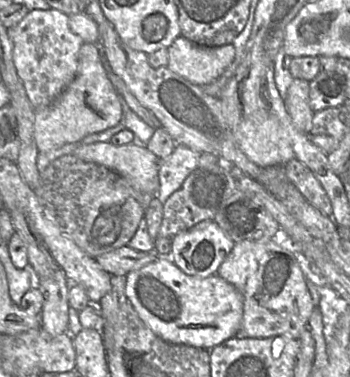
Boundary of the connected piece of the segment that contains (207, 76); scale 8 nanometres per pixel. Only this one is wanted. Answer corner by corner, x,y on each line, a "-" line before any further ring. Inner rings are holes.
178,36
168,47
167,67
189,82
203,86
214,82
232,63
235,48
232,43
204,46

